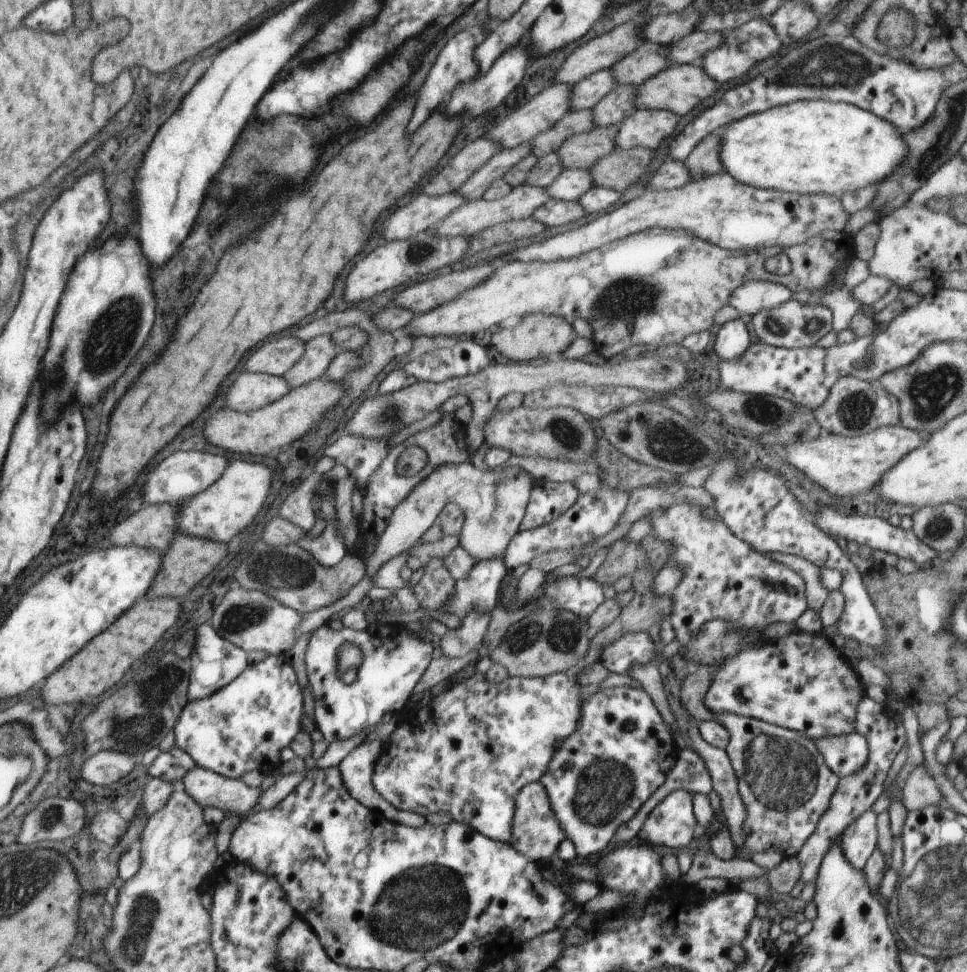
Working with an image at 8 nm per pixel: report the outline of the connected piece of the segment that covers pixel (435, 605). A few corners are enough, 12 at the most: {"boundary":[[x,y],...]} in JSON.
{"boundary":[[432,557],[413,593],[422,607],[438,610],[456,578]]}

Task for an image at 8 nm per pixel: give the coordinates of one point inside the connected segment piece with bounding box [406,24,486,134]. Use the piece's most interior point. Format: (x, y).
(456, 65)

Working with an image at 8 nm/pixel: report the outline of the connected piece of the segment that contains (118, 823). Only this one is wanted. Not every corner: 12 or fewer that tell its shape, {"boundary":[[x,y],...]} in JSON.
{"boundary":[[114,809],[97,814],[94,838],[110,849],[119,845],[129,822]]}

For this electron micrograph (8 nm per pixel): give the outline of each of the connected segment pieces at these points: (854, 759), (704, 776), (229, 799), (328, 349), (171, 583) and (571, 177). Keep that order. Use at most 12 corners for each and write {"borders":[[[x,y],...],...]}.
{"borders":[[[856,731],[812,742],[837,777],[861,771],[868,745]],[[690,748],[661,784],[660,792],[676,788],[708,795],[713,782],[704,759]],[[194,767],[185,791],[204,808],[246,815],[262,790]],[[330,334],[305,343],[282,377],[291,388],[324,376],[338,354]],[[182,533],[148,598],[182,598],[226,558],[220,541]],[[564,169],[546,189],[578,201],[595,186],[589,169]]]}

